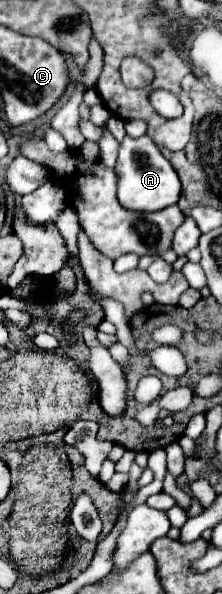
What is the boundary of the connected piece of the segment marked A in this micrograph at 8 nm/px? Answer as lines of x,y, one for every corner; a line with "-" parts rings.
148,135
138,137
138,139
124,137
124,141
120,143
120,153
118,153
114,171
118,177
118,183
116,183
118,201
128,211
152,213
152,211
166,209
166,207
178,203
178,199
180,199
180,193
182,193
180,179
178,179
176,171
172,169
172,165
164,159
160,149
156,147
156,143
150,141

